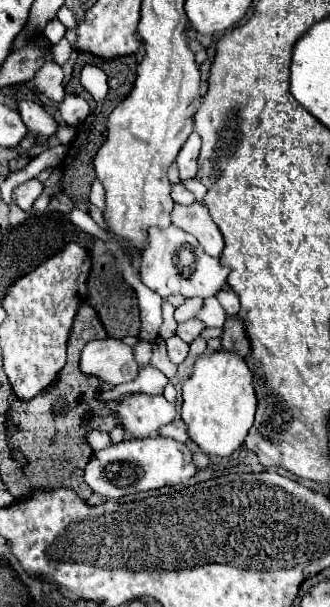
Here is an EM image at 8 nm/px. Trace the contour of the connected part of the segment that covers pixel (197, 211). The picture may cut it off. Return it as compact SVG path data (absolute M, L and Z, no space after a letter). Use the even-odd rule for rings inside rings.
M195 202L191 206L175 204L175 208L171 212L171 222L175 226L183 228L185 232L193 234L209 256L213 256L213 258L221 256L223 246L225 246L223 236L221 236L217 224L213 222L213 218L209 216L207 206L203 202Z

